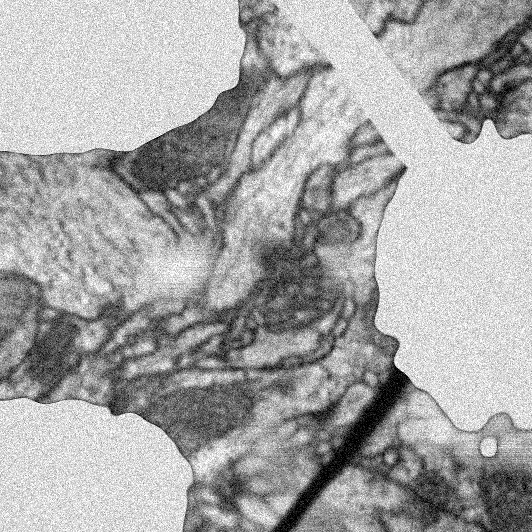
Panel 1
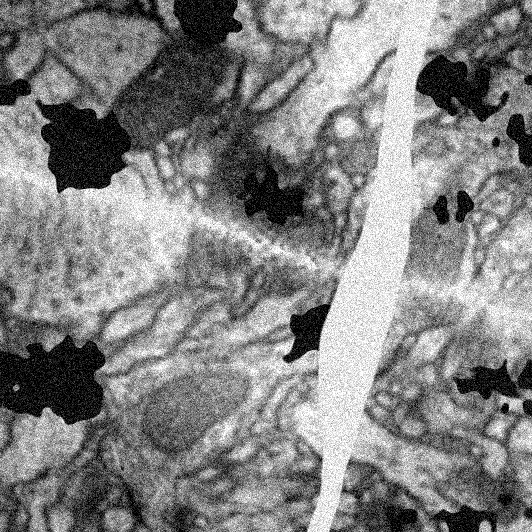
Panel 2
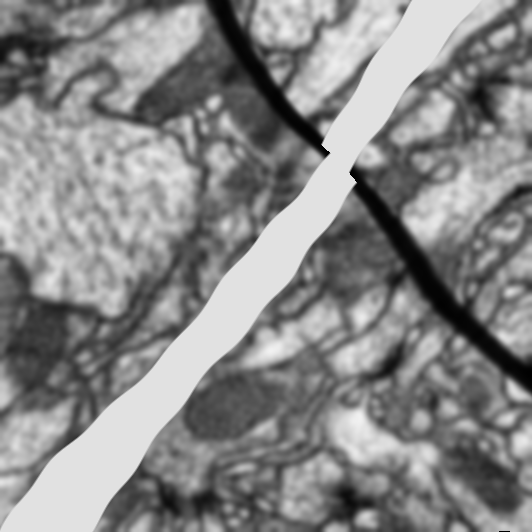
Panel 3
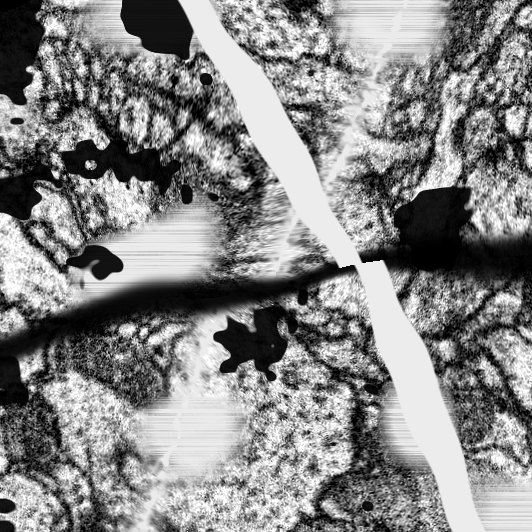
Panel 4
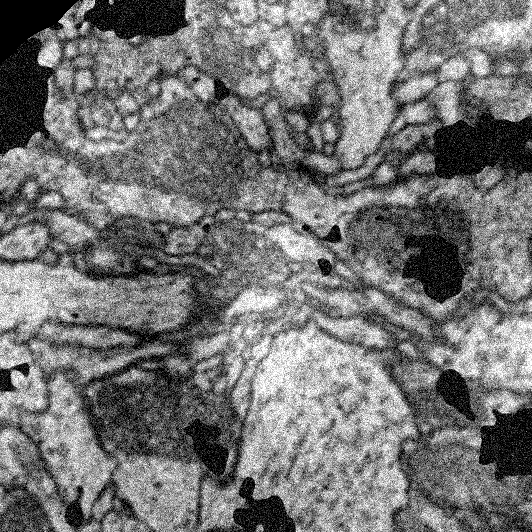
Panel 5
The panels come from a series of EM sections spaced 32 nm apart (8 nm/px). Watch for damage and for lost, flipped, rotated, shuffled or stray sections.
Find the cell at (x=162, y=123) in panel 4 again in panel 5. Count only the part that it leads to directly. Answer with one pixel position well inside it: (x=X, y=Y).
(x=125, y=104)

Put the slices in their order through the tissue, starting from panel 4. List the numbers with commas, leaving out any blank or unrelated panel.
4, 3, 2, 5, 1

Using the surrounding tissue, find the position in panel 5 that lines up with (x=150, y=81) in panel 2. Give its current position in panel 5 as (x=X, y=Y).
(x=165, y=444)

